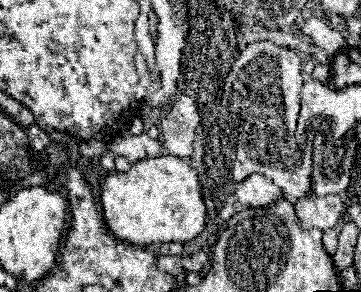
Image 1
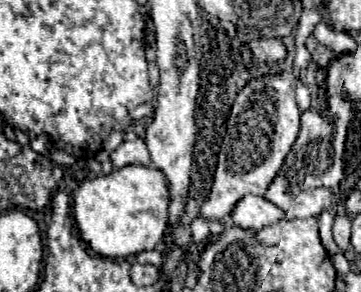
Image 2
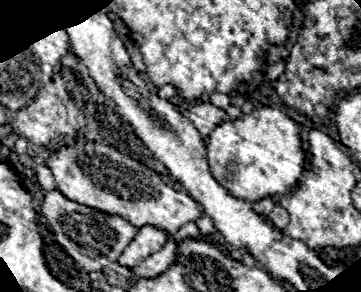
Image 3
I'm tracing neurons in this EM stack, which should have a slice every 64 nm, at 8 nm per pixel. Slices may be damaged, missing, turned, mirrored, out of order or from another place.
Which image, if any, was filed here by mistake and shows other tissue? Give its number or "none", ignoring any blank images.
none

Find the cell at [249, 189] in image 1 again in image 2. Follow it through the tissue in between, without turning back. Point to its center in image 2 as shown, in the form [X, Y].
[253, 213]

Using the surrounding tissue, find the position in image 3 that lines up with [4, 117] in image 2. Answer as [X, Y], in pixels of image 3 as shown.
[290, 11]

